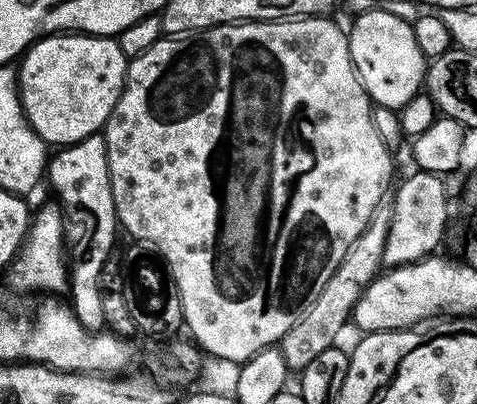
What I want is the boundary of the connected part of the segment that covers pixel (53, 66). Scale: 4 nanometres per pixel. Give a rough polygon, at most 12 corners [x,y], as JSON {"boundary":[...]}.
{"boundary":[[44,35],[18,93],[47,144],[96,135],[125,87],[110,35]]}

